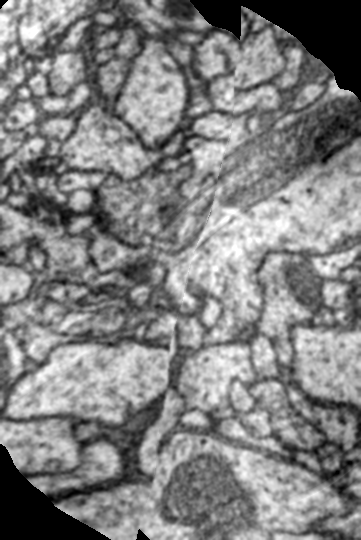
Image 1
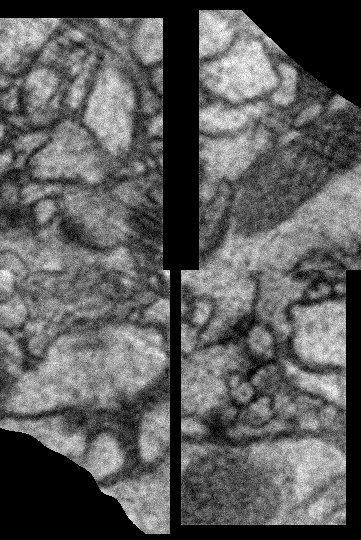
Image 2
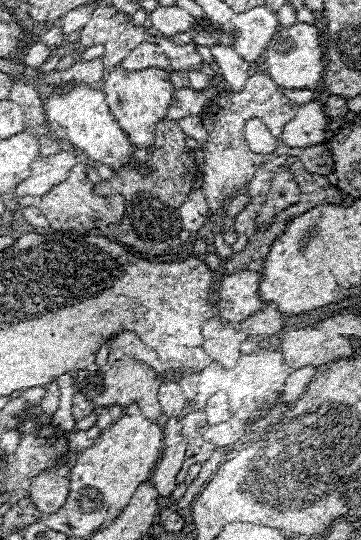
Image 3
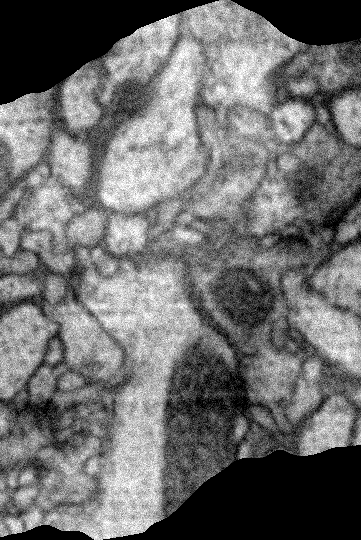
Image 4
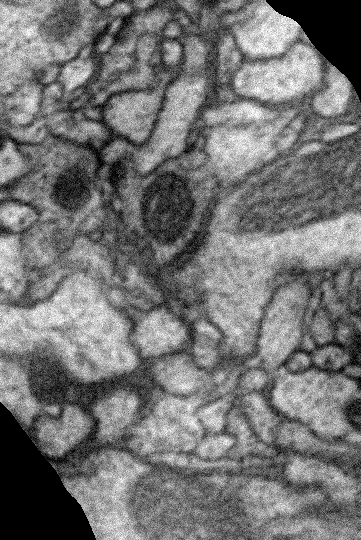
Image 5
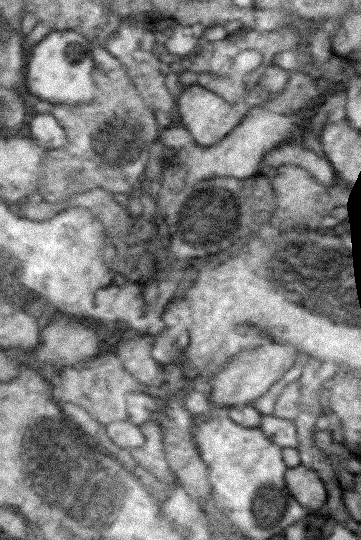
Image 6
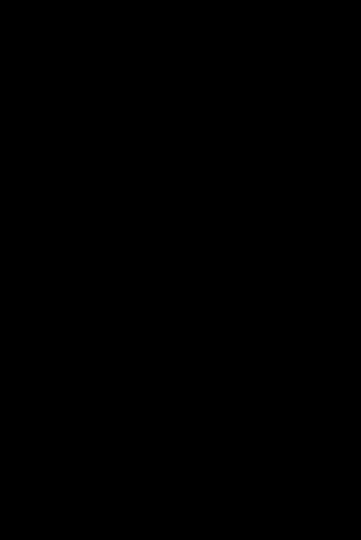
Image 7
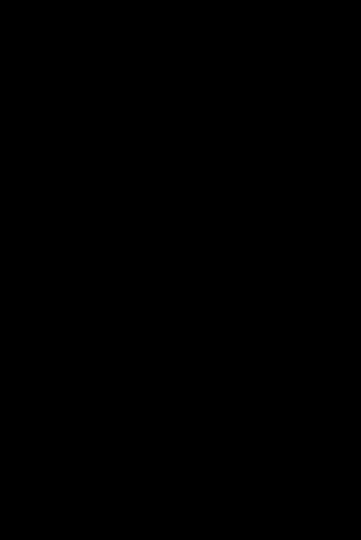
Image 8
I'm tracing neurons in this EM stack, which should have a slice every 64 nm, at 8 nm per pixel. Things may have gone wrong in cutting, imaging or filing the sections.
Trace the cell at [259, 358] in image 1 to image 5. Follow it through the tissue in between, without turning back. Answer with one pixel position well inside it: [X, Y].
[255, 380]

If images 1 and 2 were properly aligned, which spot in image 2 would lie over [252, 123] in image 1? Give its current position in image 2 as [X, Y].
[256, 143]

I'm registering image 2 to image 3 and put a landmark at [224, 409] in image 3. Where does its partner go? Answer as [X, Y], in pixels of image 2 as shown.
[237, 392]

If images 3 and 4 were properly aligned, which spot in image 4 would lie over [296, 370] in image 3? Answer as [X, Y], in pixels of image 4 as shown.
[49, 177]

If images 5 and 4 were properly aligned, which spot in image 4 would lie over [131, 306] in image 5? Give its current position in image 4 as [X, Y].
[155, 222]

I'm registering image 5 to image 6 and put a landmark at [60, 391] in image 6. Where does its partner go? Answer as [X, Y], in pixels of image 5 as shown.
[137, 449]

